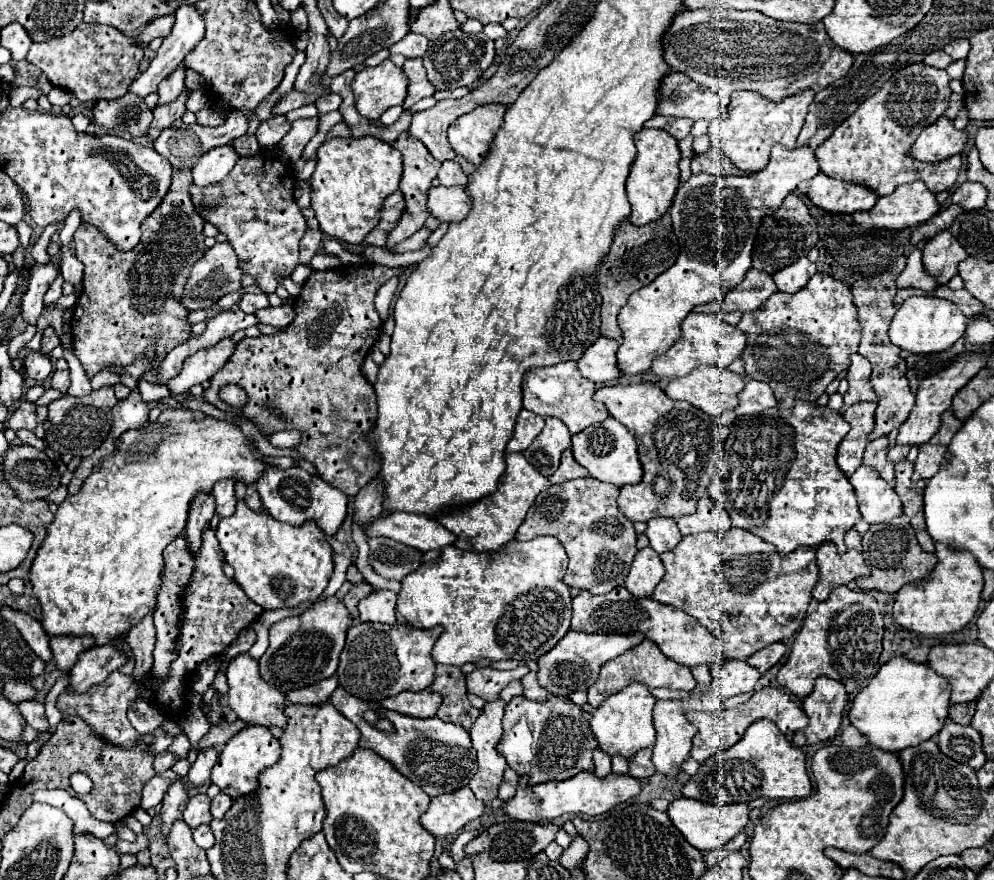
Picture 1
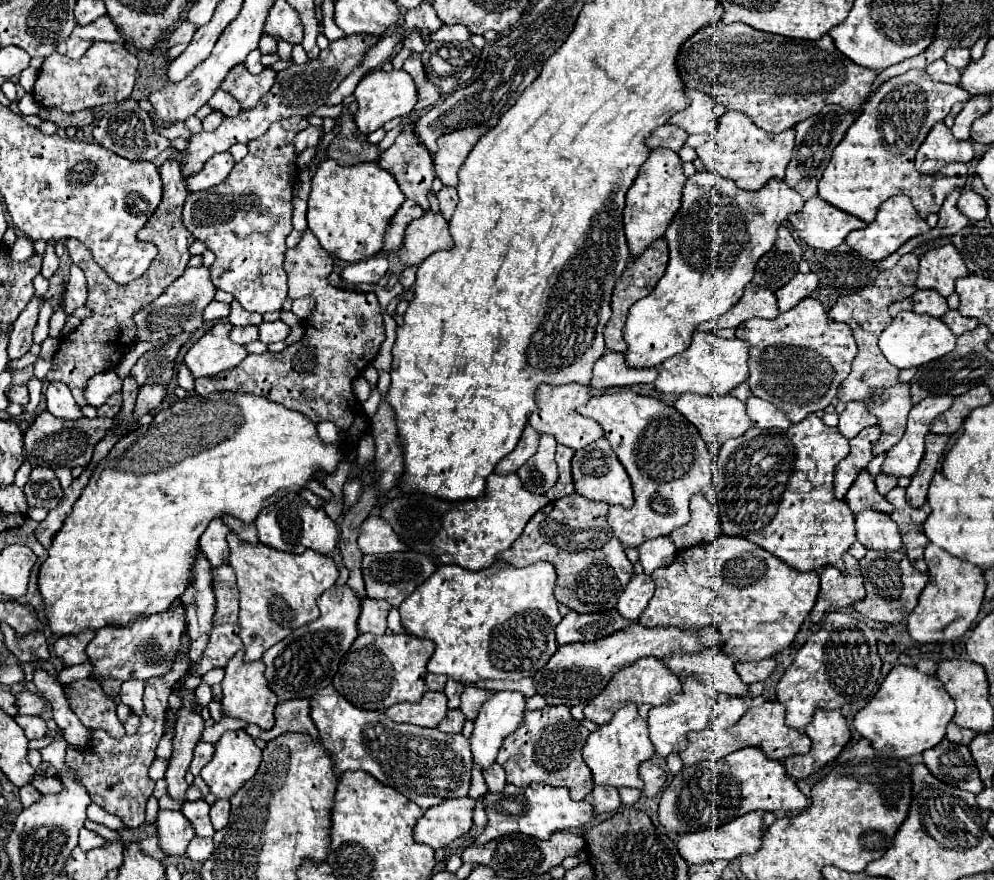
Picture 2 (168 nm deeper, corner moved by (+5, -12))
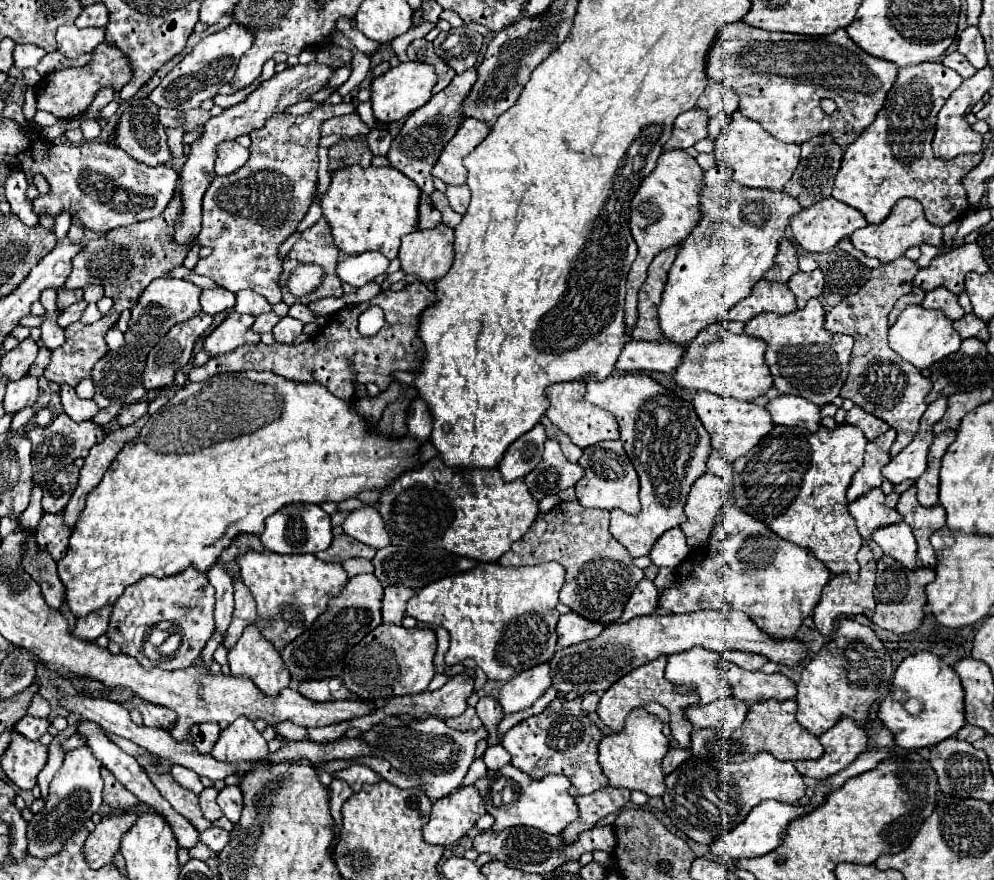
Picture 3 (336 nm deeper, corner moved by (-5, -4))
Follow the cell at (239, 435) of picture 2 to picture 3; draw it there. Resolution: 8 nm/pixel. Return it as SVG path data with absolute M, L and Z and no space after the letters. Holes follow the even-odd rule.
M237 372L237 374L215 374L213 380L209 382L187 382L171 400L165 404L159 412L155 412L149 418L149 424L141 430L141 434L117 454L109 470L105 472L101 484L89 492L85 510L81 518L77 520L77 528L71 534L69 548L65 558L57 564L59 566L59 576L65 584L65 600L75 616L87 616L103 606L115 604L117 598L123 594L123 590L143 576L173 576L181 570L185 570L189 564L195 564L201 572L207 572L221 556L225 548L237 538L239 534L261 534L265 528L265 518L275 514L279 508L287 504L323 504L323 502L341 502L347 498L355 498L363 490L383 490L389 482L393 482L397 476L401 476L407 470L417 470L419 466L419 450L421 442L409 436L403 438L393 438L391 434L377 434L377 426L369 424L367 418L357 414L357 410L333 396L323 384L319 382L295 382L295 380L285 380L279 374L273 372Z

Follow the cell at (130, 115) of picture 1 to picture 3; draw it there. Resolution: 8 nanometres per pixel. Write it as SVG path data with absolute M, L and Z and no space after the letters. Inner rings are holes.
M131 98L129 102L121 104L119 122L115 128L115 144L123 148L133 160L143 162L147 166L167 164L171 158L171 152L167 146L167 134L157 120L157 110L159 108L149 98Z

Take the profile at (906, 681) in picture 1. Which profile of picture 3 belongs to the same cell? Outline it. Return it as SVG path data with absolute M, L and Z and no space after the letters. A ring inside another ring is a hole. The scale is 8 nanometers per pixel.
M931 652L907 656L895 672L891 694L879 706L879 718L901 748L935 746L955 736L965 724L963 688L957 672Z

